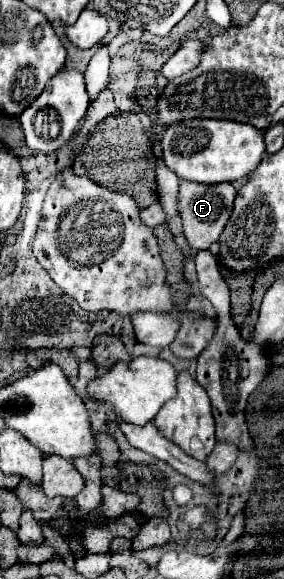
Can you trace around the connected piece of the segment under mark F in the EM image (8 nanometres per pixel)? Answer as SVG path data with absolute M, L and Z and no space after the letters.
M180 182L180 194L178 194L178 210L184 224L186 240L192 246L192 252L208 250L212 242L218 240L218 236L224 230L224 224L228 224L228 216L232 214L236 198L236 188L228 182L222 184L198 184L198 182Z

